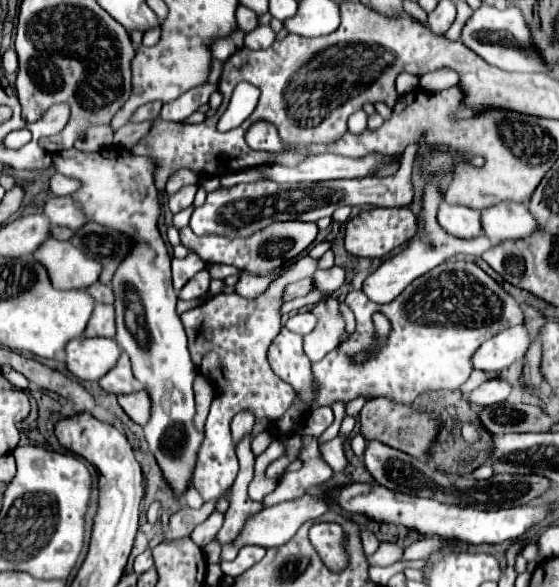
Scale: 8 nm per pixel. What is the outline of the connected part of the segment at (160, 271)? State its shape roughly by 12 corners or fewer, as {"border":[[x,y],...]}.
{"border":[[121,146],[53,154],[89,220],[135,240],[111,280],[115,340],[183,494],[203,434],[157,228],[153,164]]}

